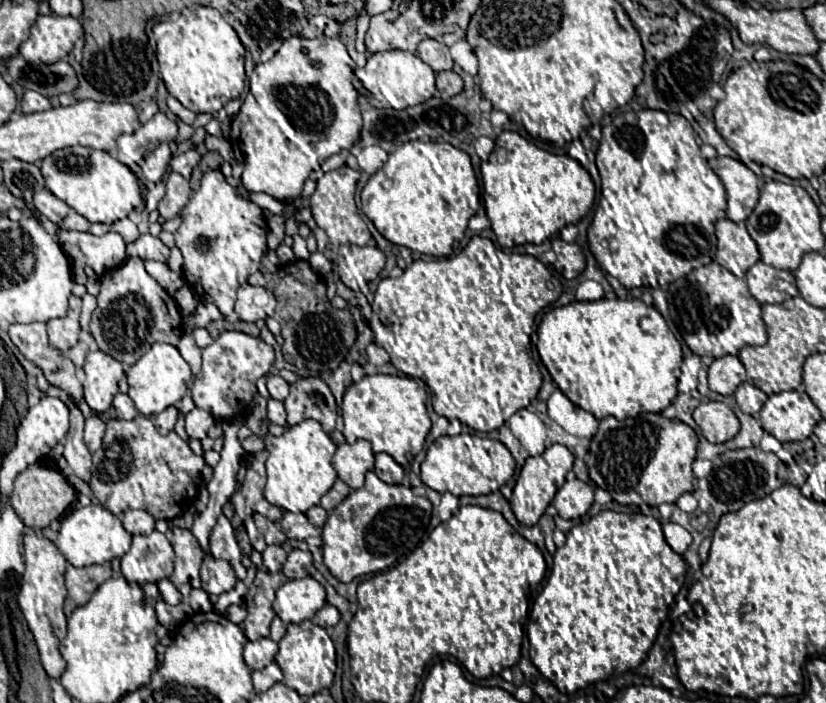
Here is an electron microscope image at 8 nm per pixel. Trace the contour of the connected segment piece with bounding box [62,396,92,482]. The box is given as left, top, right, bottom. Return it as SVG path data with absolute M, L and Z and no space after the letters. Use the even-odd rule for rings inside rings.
M62 396L62 400L70 408L70 430L68 430L66 440L64 440L64 458L68 460L68 466L72 468L72 472L78 478L82 478L84 482L88 482L92 478L92 454L88 452L84 438L82 438L84 416L72 404L72 400L68 396Z

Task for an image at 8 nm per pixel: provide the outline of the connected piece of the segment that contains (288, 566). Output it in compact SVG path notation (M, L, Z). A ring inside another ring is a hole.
M292 550L288 554L288 560L282 566L282 572L284 572L286 578L296 580L296 578L308 576L310 568L312 568L312 554L310 552L302 552L302 550Z

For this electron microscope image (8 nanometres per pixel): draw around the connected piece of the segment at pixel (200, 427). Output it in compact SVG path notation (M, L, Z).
M194 408L190 414L186 414L186 432L190 438L204 440L206 432L212 424L214 424L214 418L200 408Z

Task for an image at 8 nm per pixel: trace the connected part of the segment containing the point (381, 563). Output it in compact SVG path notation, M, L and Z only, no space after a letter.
M374 472L366 474L360 490L352 490L330 514L322 528L324 564L340 582L352 582L358 576L388 570L410 556L424 540L430 526L432 504L416 496L410 488L382 482Z

